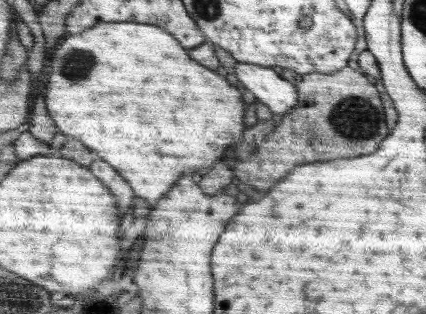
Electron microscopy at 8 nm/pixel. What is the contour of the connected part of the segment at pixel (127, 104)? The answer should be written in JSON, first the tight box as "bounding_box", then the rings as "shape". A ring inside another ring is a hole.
{"bounding_box":[45,22,245,207],"shape":[[[101,22],[95,27],[81,32],[79,35],[69,34],[67,38],[63,40],[57,46],[57,49],[47,56],[45,64],[51,67],[49,72],[48,82],[49,89],[47,90],[47,101],[49,101],[49,109],[51,109],[51,115],[55,117],[59,129],[79,141],[83,141],[87,147],[95,149],[105,161],[109,161],[111,165],[115,165],[119,169],[121,175],[127,177],[127,181],[135,187],[137,195],[139,197],[145,197],[151,201],[153,207],[159,205],[159,201],[177,185],[177,179],[181,179],[185,173],[195,173],[195,171],[203,171],[207,165],[209,169],[215,167],[221,157],[225,155],[225,151],[239,143],[243,139],[243,131],[245,131],[245,125],[243,125],[243,117],[245,117],[245,103],[243,103],[243,97],[239,93],[237,86],[229,85],[229,81],[225,77],[221,77],[217,71],[205,67],[200,61],[191,61],[190,51],[183,47],[184,45],[177,39],[176,35],[166,30],[165,28],[150,24],[150,23],[137,23],[137,22]]]}

